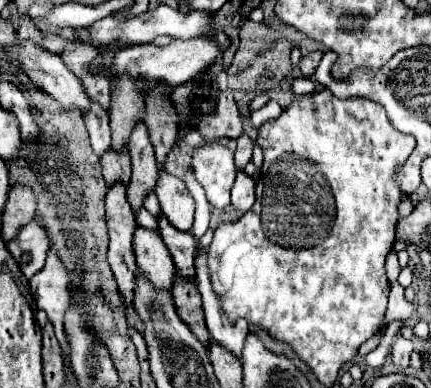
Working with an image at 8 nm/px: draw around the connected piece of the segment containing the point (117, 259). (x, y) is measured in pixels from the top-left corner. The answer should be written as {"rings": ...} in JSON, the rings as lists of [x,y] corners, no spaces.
{"rings":[[[115,184],[115,188],[109,188],[107,190],[107,196],[105,196],[105,210],[107,210],[107,230],[109,230],[109,252],[107,252],[107,260],[111,264],[111,270],[117,278],[117,284],[119,284],[119,290],[123,292],[125,296],[125,302],[127,302],[127,320],[133,328],[137,328],[139,332],[143,330],[143,326],[139,324],[133,308],[131,308],[131,300],[133,300],[133,280],[135,280],[135,274],[137,274],[137,264],[135,264],[135,254],[131,250],[131,238],[133,238],[133,230],[135,230],[135,216],[133,216],[133,210],[131,210],[131,204],[127,202],[127,188],[123,188],[123,184]]]}

